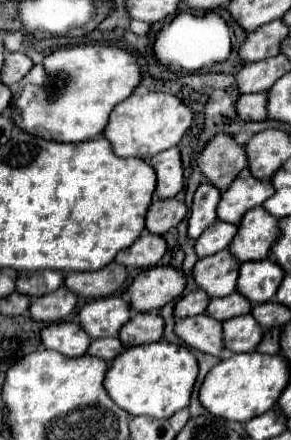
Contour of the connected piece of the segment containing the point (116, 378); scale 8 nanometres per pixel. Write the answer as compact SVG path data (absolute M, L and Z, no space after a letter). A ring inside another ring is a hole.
M153 342L143 346L131 346L107 368L105 390L113 402L125 408L131 416L153 416L153 418L171 418L177 410L183 410L191 402L193 386L197 382L199 364L195 354L181 344L171 342Z

